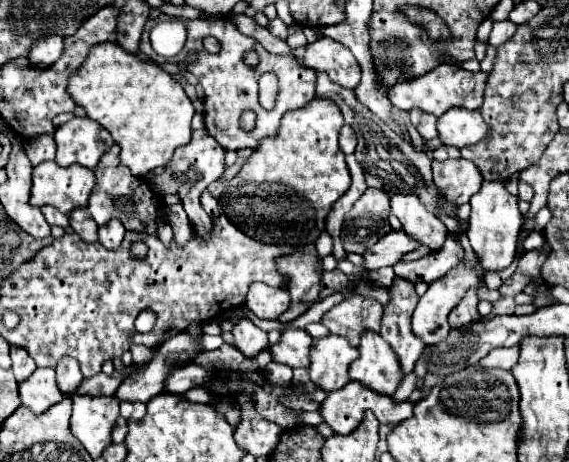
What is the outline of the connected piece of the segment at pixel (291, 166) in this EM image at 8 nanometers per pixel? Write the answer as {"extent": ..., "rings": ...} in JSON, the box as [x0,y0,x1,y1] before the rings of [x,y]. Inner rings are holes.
{"extent":[220,98,350,246],"rings":[[[314,98],[306,108],[286,112],[282,116],[280,130],[274,138],[262,140],[254,154],[244,162],[242,170],[226,182],[226,188],[220,196],[220,206],[226,218],[246,236],[278,246],[304,246],[314,244],[320,232],[326,228],[326,216],[332,204],[350,188],[350,170],[344,160],[344,152],[338,146],[338,134],[344,126],[344,118],[330,100]],[[252,188],[256,190],[256,206],[252,206]]]}

